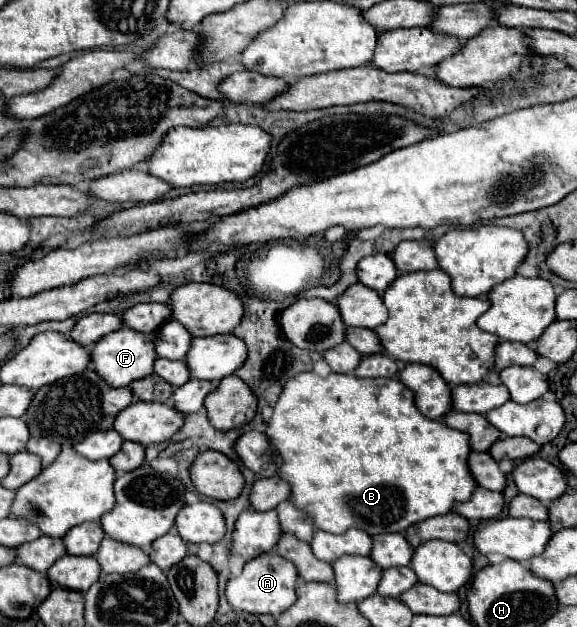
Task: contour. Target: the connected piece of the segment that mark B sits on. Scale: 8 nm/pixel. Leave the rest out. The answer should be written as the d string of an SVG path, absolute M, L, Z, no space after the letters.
M298 373L298 377L292 377L286 381L276 405L274 405L274 415L270 421L266 421L266 437L270 441L270 447L274 449L274 457L282 459L282 465L278 467L278 477L284 479L292 491L290 491L290 501L294 503L296 509L302 509L308 513L318 529L330 531L330 533L342 533L350 527L362 529L366 533L378 535L378 533L404 533L410 525L434 517L434 515L444 515L452 511L452 505L456 501L466 501L470 499L476 483L468 471L468 435L456 429L446 427L440 421L426 419L414 405L414 393L404 387L398 379L358 379L354 375L338 375L330 373L328 377L320 377L316 373Z

